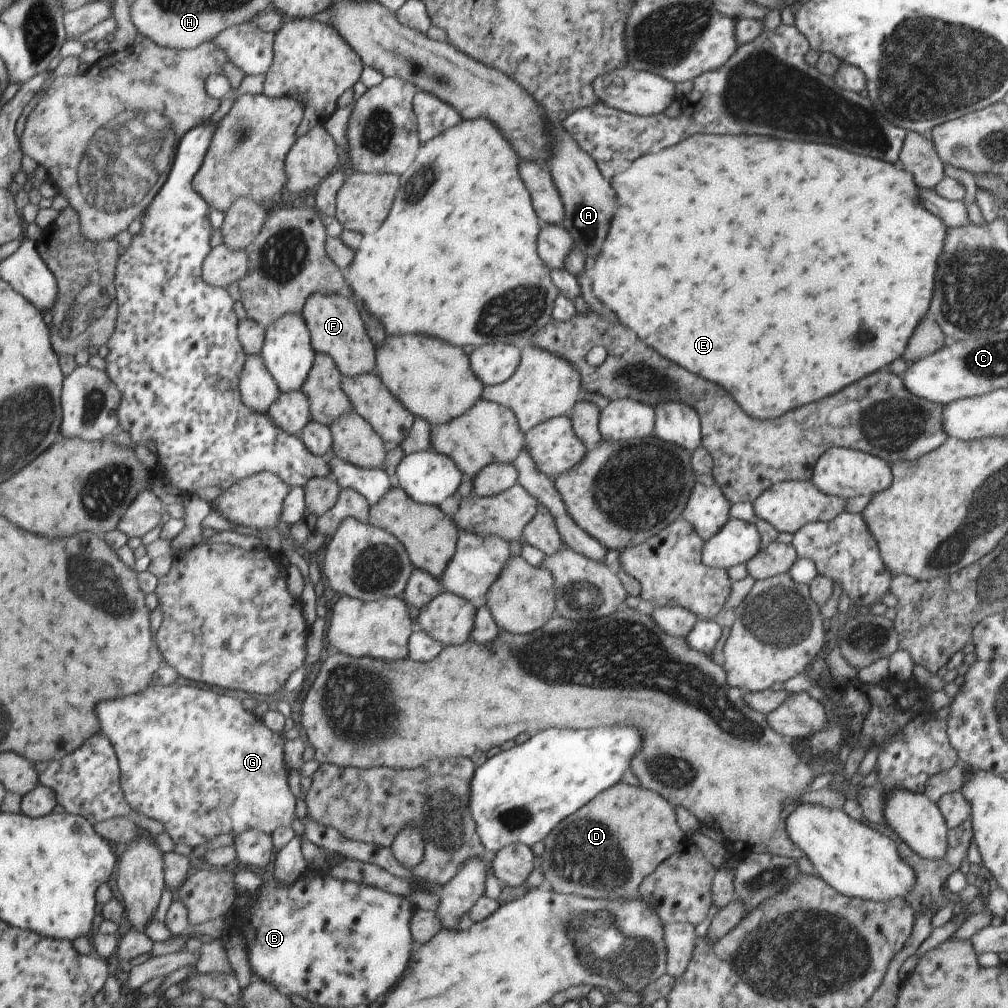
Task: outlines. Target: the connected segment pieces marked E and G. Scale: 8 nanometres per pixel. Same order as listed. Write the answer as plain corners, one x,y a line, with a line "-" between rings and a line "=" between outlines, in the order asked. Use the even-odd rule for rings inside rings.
695,133
685,140
679,141
676,145
668,146
661,150
661,154
649,154
645,158
636,158
621,174
621,178
613,178
613,190
617,190
617,198
621,198
621,214
617,214
617,222
613,222
613,234
609,234
609,242
605,242
605,252
594,258
593,268
589,270
588,277
591,279
592,294
609,307
625,328
632,330
646,345
654,351
664,356
671,362
684,367
685,370
692,371
701,378
709,378
709,382
717,382
719,386
725,386
729,394
733,394
733,399
740,405
741,410
752,416
754,419
774,419
781,417
787,410
799,408
809,402
819,401
819,398
831,397
833,393
839,392
847,385
859,381
860,378
867,377
875,373
879,368
891,364
895,358
899,358
905,353
906,346
914,332
919,326
921,318
927,312
929,298
932,297
932,286
934,272
937,266
938,256
941,254
943,243
946,237
946,226
944,222
930,213
922,206
920,189
915,182
913,174
898,163
892,163
885,159
866,157
857,153
847,152
841,148
833,148
827,144
811,144
811,142
791,142
791,140
777,140
777,138
767,138
767,136
749,136
749,134
736,135
714,135
709,133
=
177,681
169,685
151,685
149,689
138,695
131,695
103,702
101,710
101,726
105,736
110,737
113,748
116,750
118,761
120,762
120,783
124,790
125,798
131,805
133,811
143,813
149,818
153,818
164,826
164,831
174,842
174,844
186,844
192,848
203,846
205,842
215,840
221,834
230,834
234,838
243,832
257,829
272,835
279,827
286,827
293,822
295,810
297,810
297,797
293,794
291,782
289,780
291,770
285,766
285,738
281,738
281,733
267,730
267,726
262,724
262,720
251,712
243,708
243,702
235,696
219,694
211,688
199,688
191,686
189,682

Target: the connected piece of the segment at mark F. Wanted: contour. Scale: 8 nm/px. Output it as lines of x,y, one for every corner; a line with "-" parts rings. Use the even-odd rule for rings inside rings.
317,291
308,298
302,314
308,322
316,352
335,357
345,376
374,372
374,346
363,329
356,300
351,294
341,292
326,295

